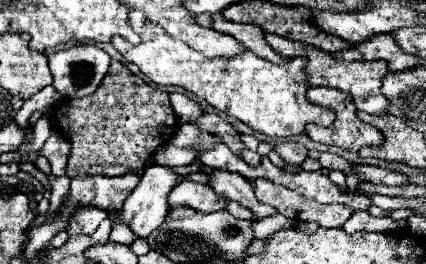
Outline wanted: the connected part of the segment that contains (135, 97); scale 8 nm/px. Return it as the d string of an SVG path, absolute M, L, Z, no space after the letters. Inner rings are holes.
M119 61L111 63L107 77L93 95L67 99L67 117L53 115L57 125L65 125L65 119L67 141L71 143L67 177L143 175L149 157L153 157L157 147L173 139L179 125L169 103L169 93L163 87L145 83Z

